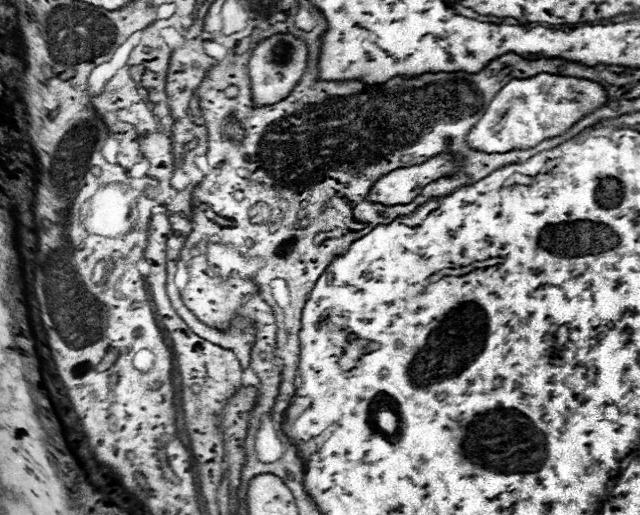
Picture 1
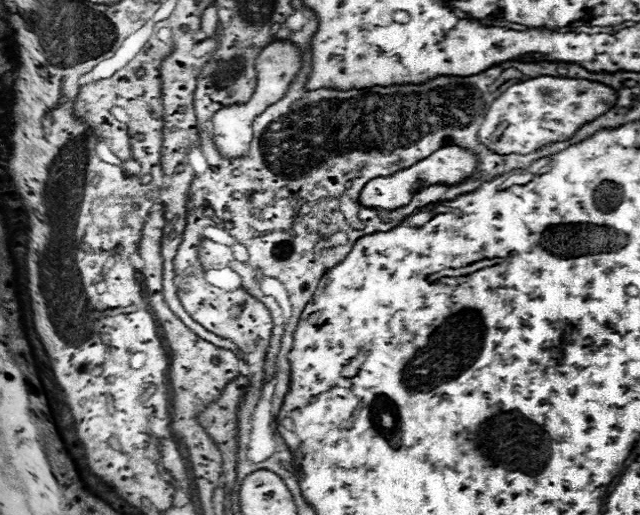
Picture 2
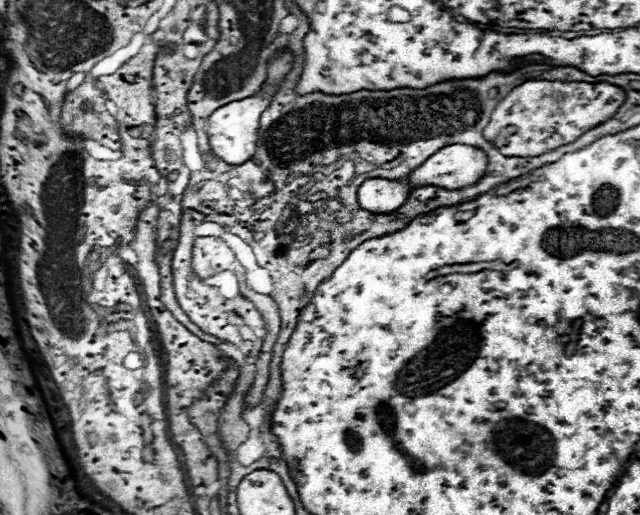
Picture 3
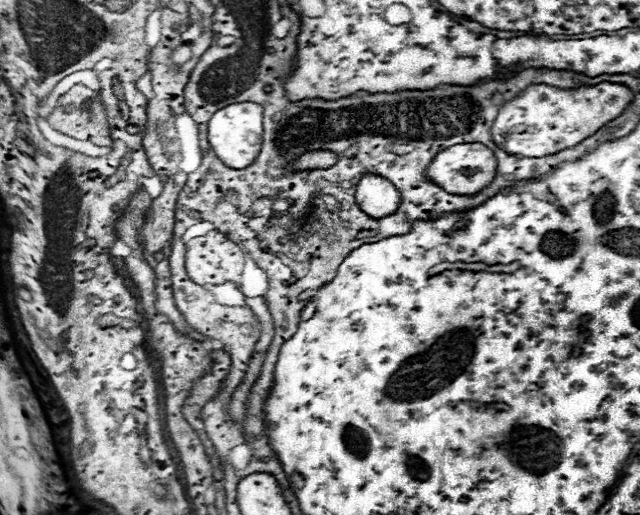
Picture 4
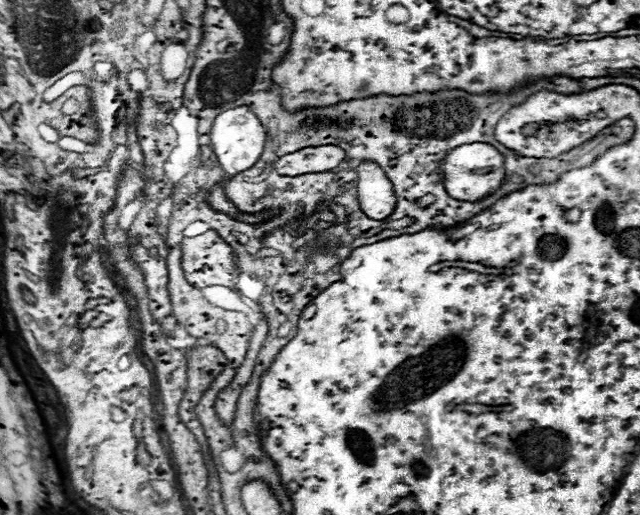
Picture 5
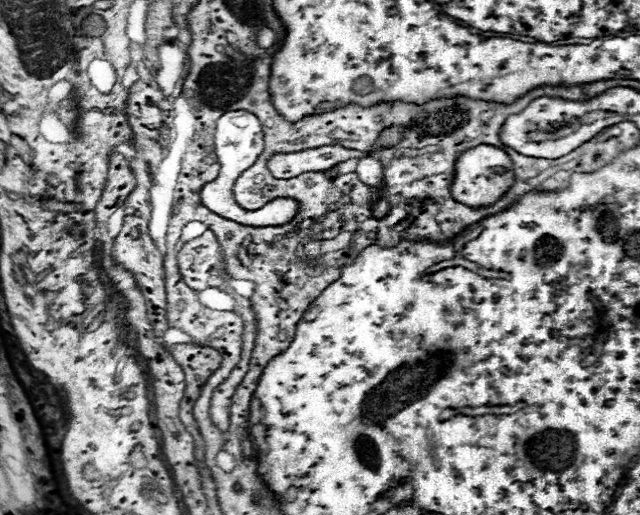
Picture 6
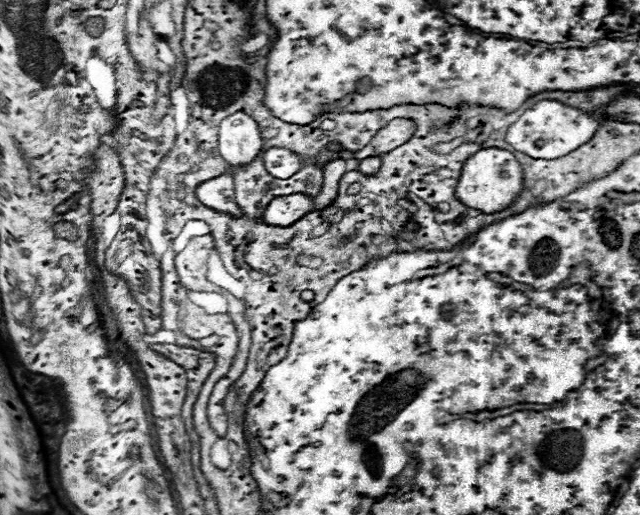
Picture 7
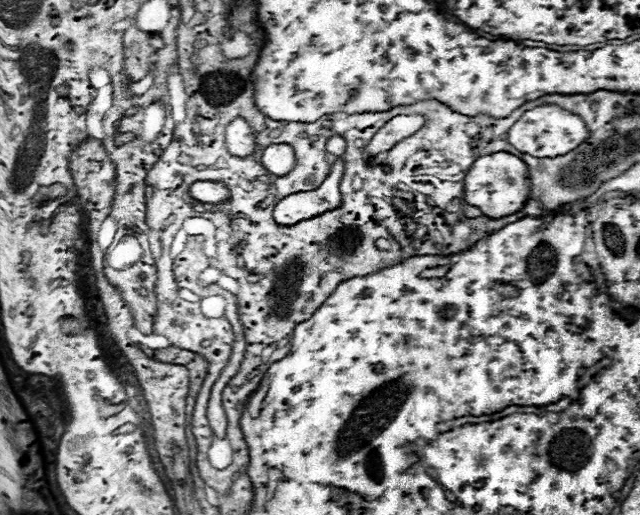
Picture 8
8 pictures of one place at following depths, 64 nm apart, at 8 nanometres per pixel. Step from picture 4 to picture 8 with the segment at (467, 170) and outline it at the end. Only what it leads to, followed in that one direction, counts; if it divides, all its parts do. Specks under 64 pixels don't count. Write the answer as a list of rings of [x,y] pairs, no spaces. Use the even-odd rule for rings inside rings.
[[[492,152],[478,156],[470,166],[468,174],[464,176],[464,200],[470,206],[480,208],[484,216],[506,216],[518,212],[524,200],[528,198],[528,192],[530,192],[528,168],[526,164],[522,164],[520,158],[508,152]]]

